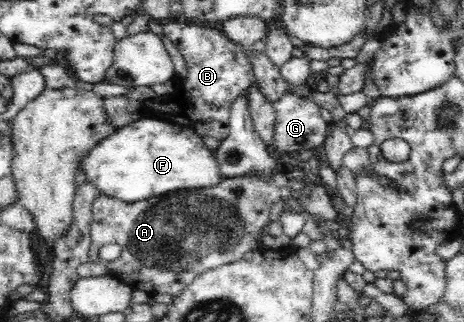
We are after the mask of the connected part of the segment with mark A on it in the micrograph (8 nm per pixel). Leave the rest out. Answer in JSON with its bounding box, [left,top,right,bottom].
[89,171,295,298]

